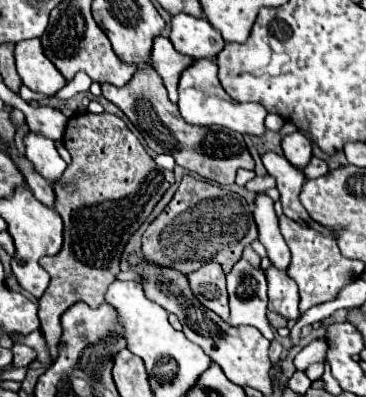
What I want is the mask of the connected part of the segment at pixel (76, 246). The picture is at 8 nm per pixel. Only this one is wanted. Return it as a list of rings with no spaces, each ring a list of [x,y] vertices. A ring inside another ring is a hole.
[[[110,113],[72,115],[68,119],[62,141],[72,157],[72,163],[62,173],[62,179],[58,179],[58,183],[52,183],[52,187],[54,187],[54,195],[56,195],[54,209],[64,219],[64,245],[58,255],[40,259],[42,267],[50,275],[50,285],[38,301],[40,331],[44,333],[46,347],[48,347],[52,361],[56,361],[56,357],[58,357],[56,347],[58,347],[60,333],[62,333],[62,329],[58,329],[62,313],[78,301],[84,301],[90,307],[98,307],[104,303],[104,293],[106,293],[108,285],[114,281],[114,275],[120,271],[118,263],[122,257],[122,249],[128,243],[128,237],[146,221],[146,217],[152,213],[154,205],[162,199],[166,189],[174,183],[174,173],[158,167],[154,163],[154,159],[146,153],[142,143],[136,139],[136,135],[116,115],[110,115]]]

